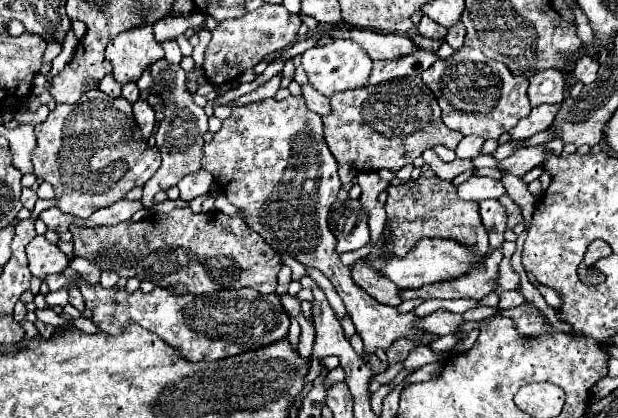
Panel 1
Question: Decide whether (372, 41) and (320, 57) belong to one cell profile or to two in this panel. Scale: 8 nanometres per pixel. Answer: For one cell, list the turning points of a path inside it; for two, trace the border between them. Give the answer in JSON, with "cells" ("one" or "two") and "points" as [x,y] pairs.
{"cells":"two","points":[[335,39],[349,39],[349,41],[357,42],[357,45],[360,45],[373,61]]}

